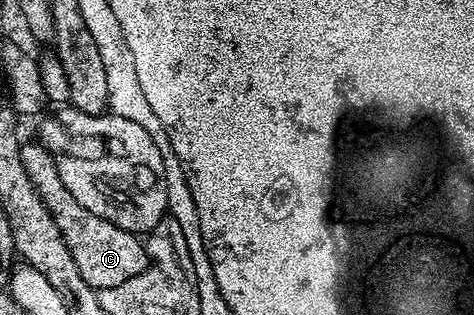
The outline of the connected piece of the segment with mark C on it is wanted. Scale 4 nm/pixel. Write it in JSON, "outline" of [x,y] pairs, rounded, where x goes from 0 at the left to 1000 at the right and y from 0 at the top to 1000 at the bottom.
{"outline":[[[53,444],[42,489],[63,581],[80,606],[89,644],[97,644],[105,683],[114,683],[114,708],[122,708],[122,733],[131,733],[131,759],[139,759],[139,784],[148,784],[148,810],[156,810],[156,835],[165,835],[165,860],[173,860],[173,886],[181,886],[186,908],[205,924],[249,911],[266,898],[266,886],[283,886],[283,873],[312,854],[312,794],[289,743],[198,683],[198,670],[181,670],[181,657],[139,606],[139,581],[131,581],[131,556],[122,556],[118,505],[99,457]]]}

